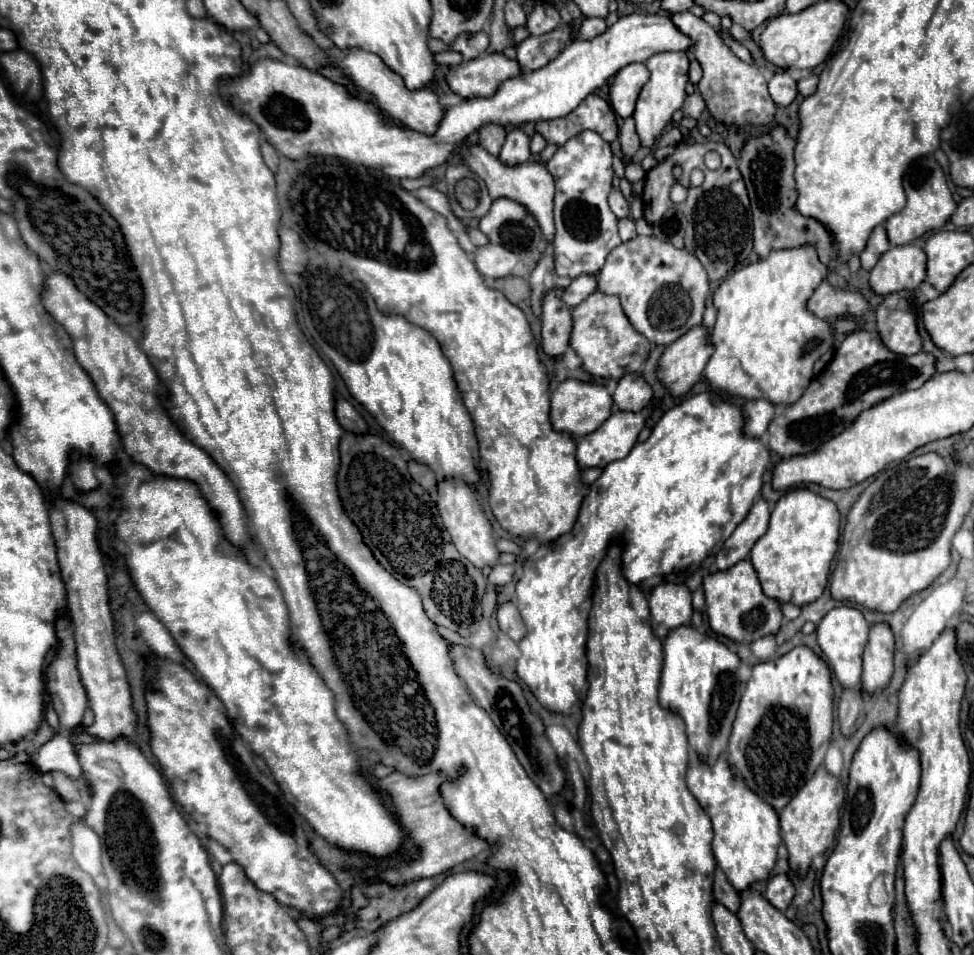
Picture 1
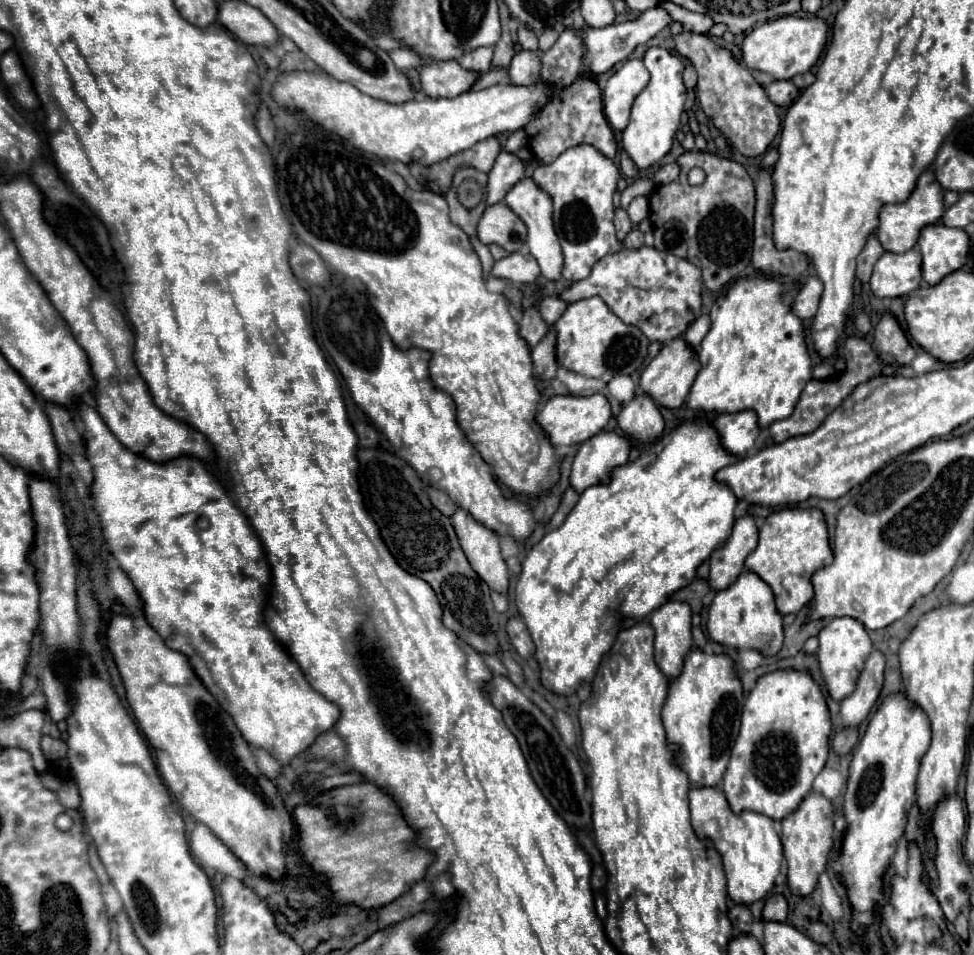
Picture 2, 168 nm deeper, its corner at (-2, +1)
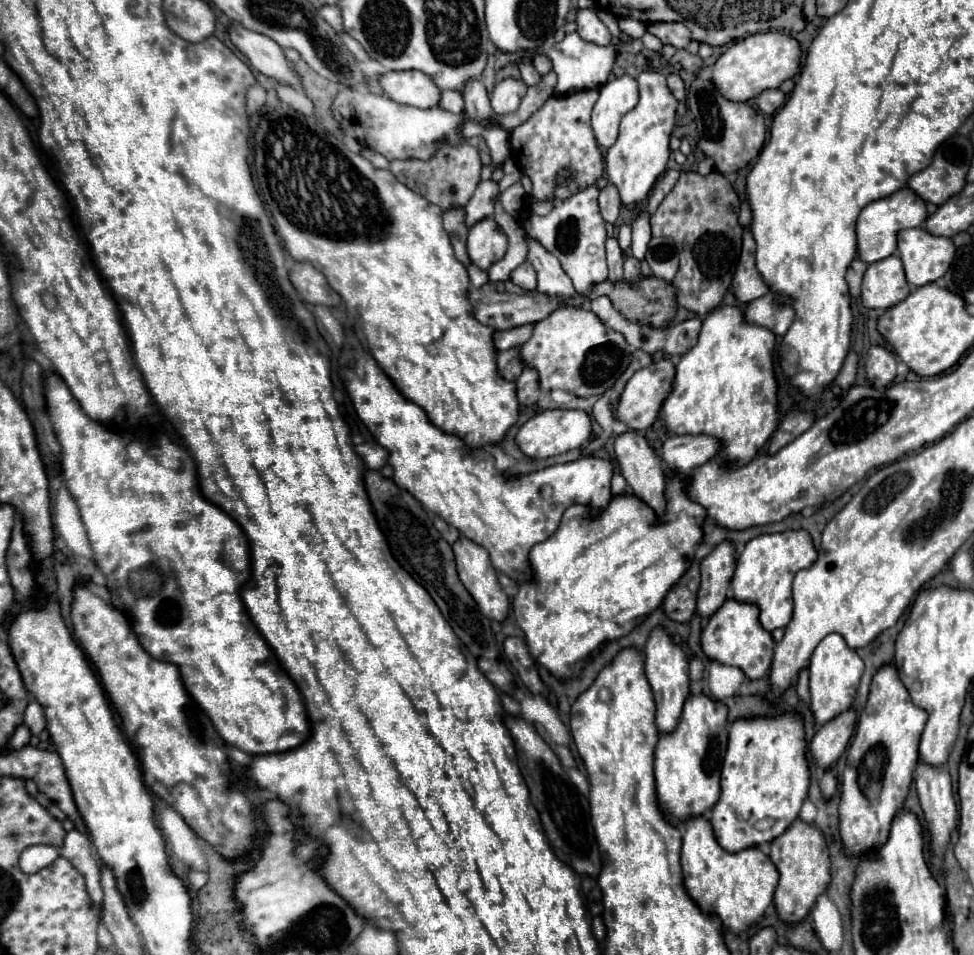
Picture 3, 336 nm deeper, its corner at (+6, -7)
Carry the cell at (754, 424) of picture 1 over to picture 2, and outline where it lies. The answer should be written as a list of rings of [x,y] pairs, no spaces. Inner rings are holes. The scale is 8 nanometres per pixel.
[[[737,411],[735,415],[717,415],[713,421],[723,447],[733,455],[745,455],[761,435],[755,411]]]

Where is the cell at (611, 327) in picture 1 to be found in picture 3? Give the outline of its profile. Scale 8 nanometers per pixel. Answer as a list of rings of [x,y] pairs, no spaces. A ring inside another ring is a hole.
[[[559,307],[555,309],[547,319],[537,321],[533,327],[533,335],[527,343],[521,345],[519,349],[521,361],[525,367],[533,367],[539,373],[539,387],[543,391],[553,391],[553,389],[563,389],[569,393],[575,393],[577,397],[593,397],[593,395],[603,395],[613,383],[619,379],[619,375],[625,369],[625,361],[629,359],[627,351],[627,341],[623,335],[617,331],[611,331],[603,325],[603,321],[597,315],[591,315],[589,309],[583,307]]]

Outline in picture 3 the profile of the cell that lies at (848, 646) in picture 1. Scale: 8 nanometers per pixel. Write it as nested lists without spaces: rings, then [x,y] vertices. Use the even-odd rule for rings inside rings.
[[[835,633],[827,635],[819,643],[819,647],[815,649],[815,653],[811,657],[811,665],[809,665],[811,711],[813,711],[813,719],[817,725],[825,725],[833,717],[851,709],[861,675],[863,675],[863,661],[853,649],[847,647],[847,643],[841,635],[835,635]]]

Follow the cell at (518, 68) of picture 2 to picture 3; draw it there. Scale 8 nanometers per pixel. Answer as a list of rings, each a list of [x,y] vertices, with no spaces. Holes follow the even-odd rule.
[[[503,79],[495,85],[493,93],[491,93],[491,107],[493,107],[493,115],[495,117],[503,117],[509,115],[513,111],[517,111],[521,99],[525,97],[527,87],[521,79]]]

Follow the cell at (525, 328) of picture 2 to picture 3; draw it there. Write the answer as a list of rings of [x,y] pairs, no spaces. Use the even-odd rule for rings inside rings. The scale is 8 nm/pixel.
[[[515,347],[511,351],[497,353],[497,369],[505,381],[515,381],[523,371],[523,363],[519,359],[519,349]]]

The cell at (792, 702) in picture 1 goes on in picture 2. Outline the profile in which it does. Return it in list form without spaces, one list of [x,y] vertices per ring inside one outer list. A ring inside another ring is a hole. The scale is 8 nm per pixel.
[[[779,669],[761,675],[757,679],[757,685],[747,695],[741,717],[741,731],[731,751],[731,759],[721,783],[731,809],[735,813],[745,809],[757,811],[775,821],[793,813],[797,805],[803,801],[803,797],[811,791],[813,779],[825,767],[829,753],[829,735],[831,735],[831,717],[825,695],[807,671]]]

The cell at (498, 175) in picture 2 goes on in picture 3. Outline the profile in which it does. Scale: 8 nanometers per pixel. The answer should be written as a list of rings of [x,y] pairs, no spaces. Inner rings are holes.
[[[481,181],[477,185],[473,197],[465,205],[465,225],[473,227],[481,219],[491,217],[497,195],[499,195],[499,185],[497,183],[493,183],[493,181]]]

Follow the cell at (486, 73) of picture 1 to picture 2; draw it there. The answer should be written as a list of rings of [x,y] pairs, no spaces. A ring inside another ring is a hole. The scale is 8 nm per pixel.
[[[431,61],[419,67],[421,87],[429,97],[457,97],[469,91],[479,73],[463,69],[457,61]]]

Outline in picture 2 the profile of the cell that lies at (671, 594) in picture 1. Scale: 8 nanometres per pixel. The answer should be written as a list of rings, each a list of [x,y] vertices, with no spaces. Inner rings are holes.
[[[667,601],[651,613],[655,629],[655,661],[667,677],[681,671],[683,657],[691,649],[691,607],[685,601]]]

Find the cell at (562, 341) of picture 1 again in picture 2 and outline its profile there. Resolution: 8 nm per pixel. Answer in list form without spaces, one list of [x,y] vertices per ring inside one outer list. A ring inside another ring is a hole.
[[[547,331],[547,335],[531,349],[533,365],[535,365],[535,375],[543,379],[555,377],[559,363],[555,363],[555,331]]]

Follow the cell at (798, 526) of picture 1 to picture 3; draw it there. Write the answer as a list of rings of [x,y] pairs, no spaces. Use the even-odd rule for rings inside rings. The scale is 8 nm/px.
[[[785,531],[785,533],[755,537],[745,545],[737,561],[737,569],[731,579],[733,599],[739,603],[757,605],[759,623],[769,633],[777,627],[785,627],[791,621],[791,611],[793,611],[791,581],[799,569],[811,567],[815,559],[817,559],[817,551],[807,531]]]

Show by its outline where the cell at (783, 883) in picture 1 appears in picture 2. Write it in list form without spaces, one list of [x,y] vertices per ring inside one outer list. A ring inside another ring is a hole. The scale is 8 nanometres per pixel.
[[[775,893],[767,899],[763,909],[765,921],[787,921],[787,901],[781,893]]]

